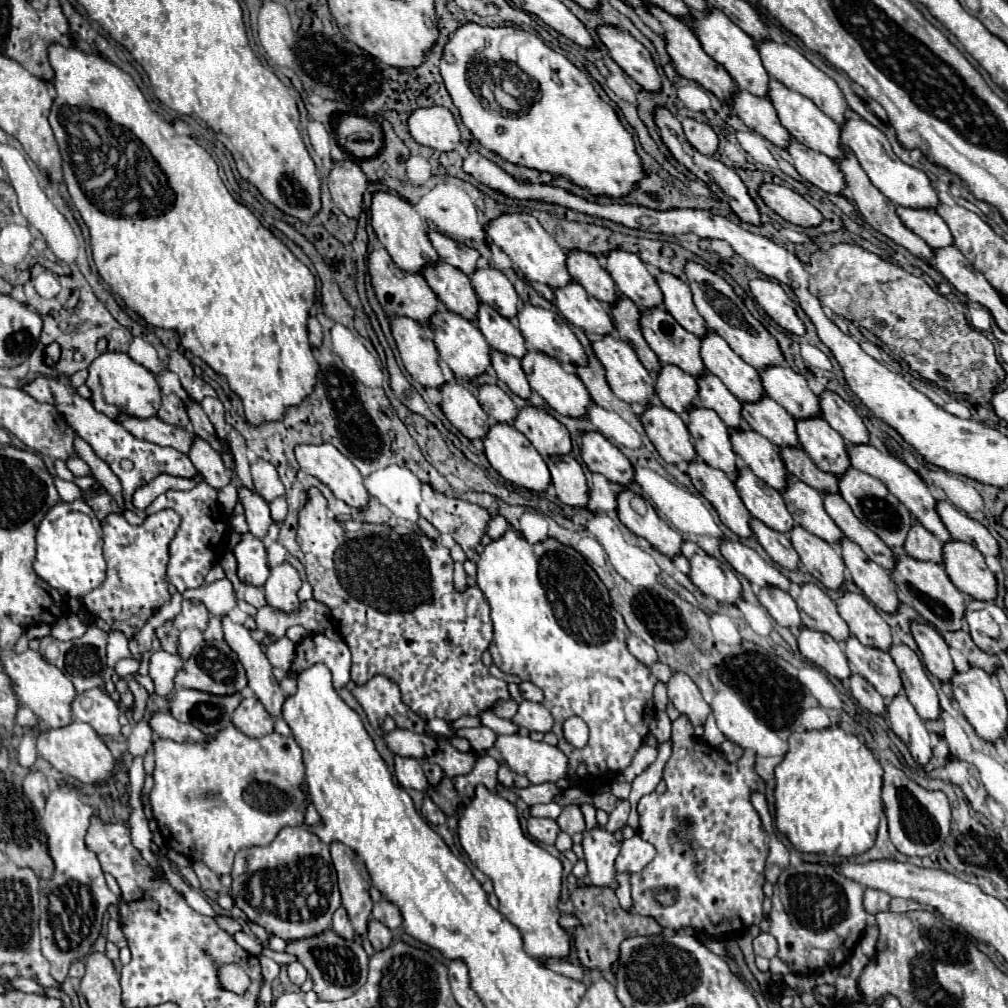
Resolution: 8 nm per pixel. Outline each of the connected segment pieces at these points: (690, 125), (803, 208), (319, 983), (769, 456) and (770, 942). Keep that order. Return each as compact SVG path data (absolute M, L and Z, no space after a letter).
M684 118L682 120L682 126L684 126L684 134L686 134L688 142L700 154L714 156L714 152L718 150L718 136L716 136L716 132L708 124L696 122L696 120L690 120L690 118Z
M764 184L760 188L760 196L776 214L780 214L784 220L792 224L798 224L802 228L812 228L824 222L824 216L808 200L804 200L798 192L786 186Z
M332 928L310 938L288 940L286 954L296 956L296 960L308 970L310 978L314 980L314 992L320 1000L342 1000L352 996L360 986L366 984L368 976L368 954L364 952L362 944L354 940L346 940L338 936Z
M744 428L730 430L730 442L734 452L760 480L782 492L782 486L786 486L784 462L768 438L754 432L752 428Z
M760 932L756 938L754 938L754 954L756 956L764 956L764 958L774 958L778 952L778 944L776 944L776 938L768 932Z

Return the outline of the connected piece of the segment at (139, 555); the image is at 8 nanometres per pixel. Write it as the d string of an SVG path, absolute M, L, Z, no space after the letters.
M160 510L144 520L140 526L130 526L122 514L108 514L102 520L104 530L104 558L108 564L106 580L82 596L82 604L90 620L104 632L122 632L128 640L144 628L144 624L156 614L164 604L170 602L166 564L168 564L168 544L180 526L178 514L174 510Z

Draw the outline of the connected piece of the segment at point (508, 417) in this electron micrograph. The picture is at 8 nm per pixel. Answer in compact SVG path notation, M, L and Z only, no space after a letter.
M482 384L478 390L478 402L482 410L496 422L512 422L514 414L518 414L512 398L496 384Z

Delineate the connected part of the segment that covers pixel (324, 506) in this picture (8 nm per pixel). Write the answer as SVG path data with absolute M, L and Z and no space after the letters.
M308 488L306 492L306 504L304 508L298 512L298 544L306 556L306 580L312 584L314 588L314 600L326 604L330 608L332 614L332 622L334 626L340 628L340 634L344 638L344 642L348 644L350 652L352 652L352 680L356 684L364 684L368 682L374 674L386 674L390 678L394 678L394 682L398 682L400 690L402 690L402 700L410 706L410 710L414 710L420 718L424 720L432 720L432 718L444 718L446 722L452 722L454 718L460 718L464 714L470 716L478 716L484 710L490 710L498 700L508 700L508 684L504 680L494 678L488 668L482 664L482 652L490 646L492 642L492 618L490 618L490 604L484 598L480 588L466 588L464 592L458 592L454 588L454 560L450 556L450 550L444 548L440 542L430 540L426 534L398 534L394 528L390 528L388 524L366 524L366 522L356 522L356 520L346 520L340 522L336 518L330 516L330 508L328 508L328 500L324 498L324 494L318 488Z

